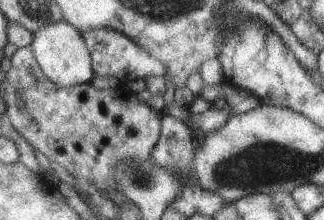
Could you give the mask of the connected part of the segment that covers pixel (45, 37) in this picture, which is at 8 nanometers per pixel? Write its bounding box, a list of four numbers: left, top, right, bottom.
[30,21,95,87]

